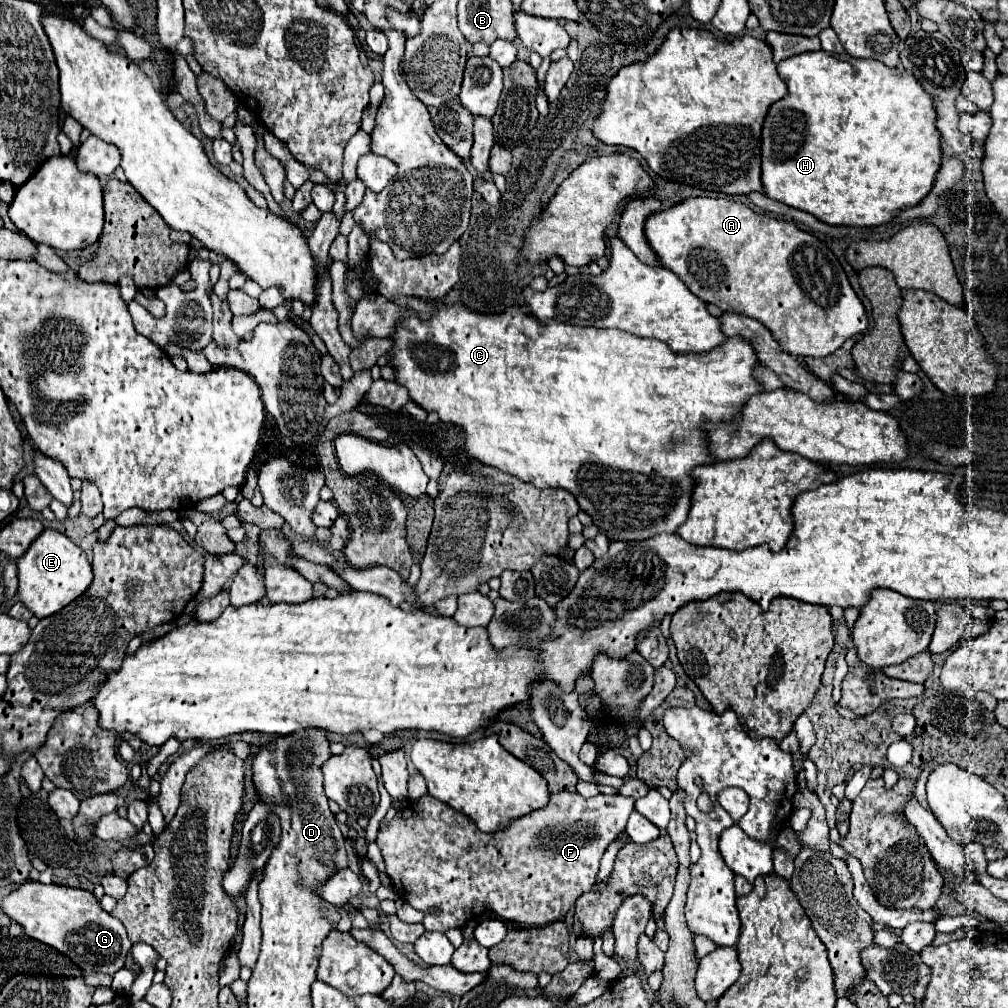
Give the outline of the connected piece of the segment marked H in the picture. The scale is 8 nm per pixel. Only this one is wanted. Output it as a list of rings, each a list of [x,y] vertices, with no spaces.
[[[812,51],[788,57],[786,61],[778,63],[778,73],[786,81],[788,95],[778,99],[770,105],[766,119],[762,123],[762,187],[764,195],[786,203],[794,209],[806,211],[820,219],[822,223],[834,225],[834,227],[876,227],[882,223],[888,223],[894,219],[900,211],[918,205],[932,189],[934,177],[940,169],[942,155],[940,155],[940,133],[936,129],[936,109],[932,103],[932,97],[914,81],[914,75],[906,73],[900,67],[886,67],[880,61],[874,59],[854,59],[850,55],[830,55],[826,51]]]

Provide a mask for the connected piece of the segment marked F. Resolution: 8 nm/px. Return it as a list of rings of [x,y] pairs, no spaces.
[[[556,793],[556,795],[552,795],[550,805],[546,805],[546,809],[538,809],[538,811],[534,811],[534,813],[522,817],[522,819],[512,821],[512,825],[508,829],[504,829],[504,831],[498,831],[498,833],[482,833],[470,819],[466,819],[466,815],[462,815],[462,813],[450,809],[448,805],[432,799],[430,795],[426,795],[418,803],[412,803],[404,811],[396,813],[396,817],[392,819],[392,823],[388,827],[384,827],[384,829],[378,831],[376,843],[382,849],[386,873],[392,879],[392,887],[400,893],[400,897],[406,903],[410,903],[414,909],[418,909],[418,911],[424,913],[424,923],[422,925],[426,927],[426,931],[440,931],[440,933],[444,933],[448,929],[462,927],[470,919],[470,915],[478,915],[482,911],[494,911],[504,921],[514,921],[514,923],[522,923],[522,925],[530,925],[530,927],[532,925],[542,927],[542,925],[548,925],[548,923],[554,923],[554,921],[562,919],[570,911],[570,907],[576,903],[576,899],[594,885],[596,875],[598,875],[598,867],[600,867],[600,859],[602,859],[606,847],[624,831],[626,821],[628,821],[628,815],[632,811],[634,811],[634,799],[624,797],[620,793],[616,793],[616,795],[596,795],[596,797],[590,797],[590,799],[578,797],[576,793]]]

